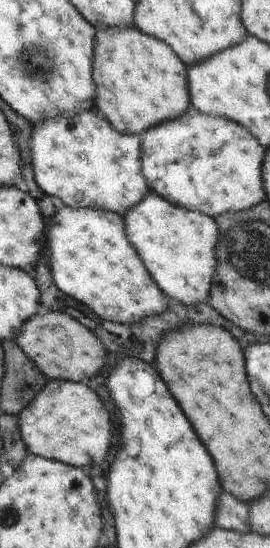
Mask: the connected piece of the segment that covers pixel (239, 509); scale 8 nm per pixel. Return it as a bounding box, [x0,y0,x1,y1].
[213,490,250,532]

